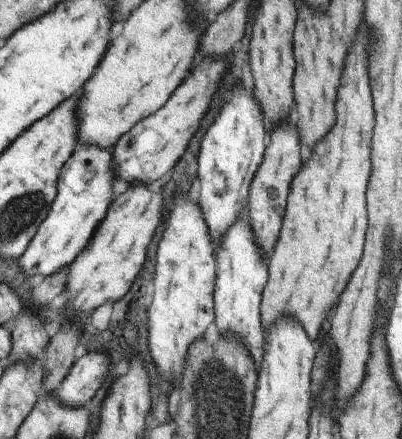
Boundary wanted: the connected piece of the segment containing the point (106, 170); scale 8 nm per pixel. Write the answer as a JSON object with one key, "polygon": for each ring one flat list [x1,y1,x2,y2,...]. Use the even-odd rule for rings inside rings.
{"polygon":[[82,144,64,162,58,176,58,192,48,210,44,222,38,225,24,252,17,258,26,276,41,273,51,275,59,268,69,265,76,255,88,244,92,232,104,218,112,196,112,148,98,148,94,144]]}

